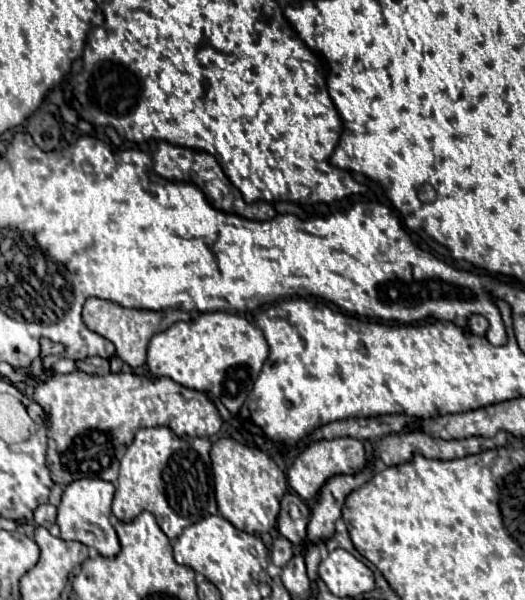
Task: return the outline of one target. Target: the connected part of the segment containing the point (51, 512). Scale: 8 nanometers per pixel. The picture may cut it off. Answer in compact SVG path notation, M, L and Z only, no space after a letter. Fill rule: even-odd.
M41 504L41 506L35 510L35 522L37 522L39 526L51 524L55 518L57 518L57 508L55 508L53 504Z

